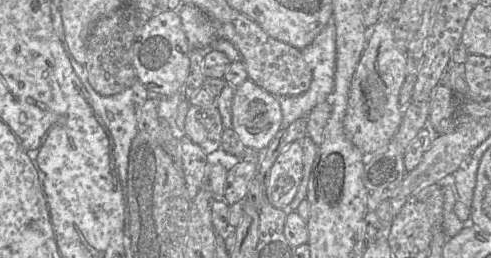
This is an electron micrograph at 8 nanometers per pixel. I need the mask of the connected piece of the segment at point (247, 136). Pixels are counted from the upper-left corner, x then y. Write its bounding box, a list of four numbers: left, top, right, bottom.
[232,80,282,151]

